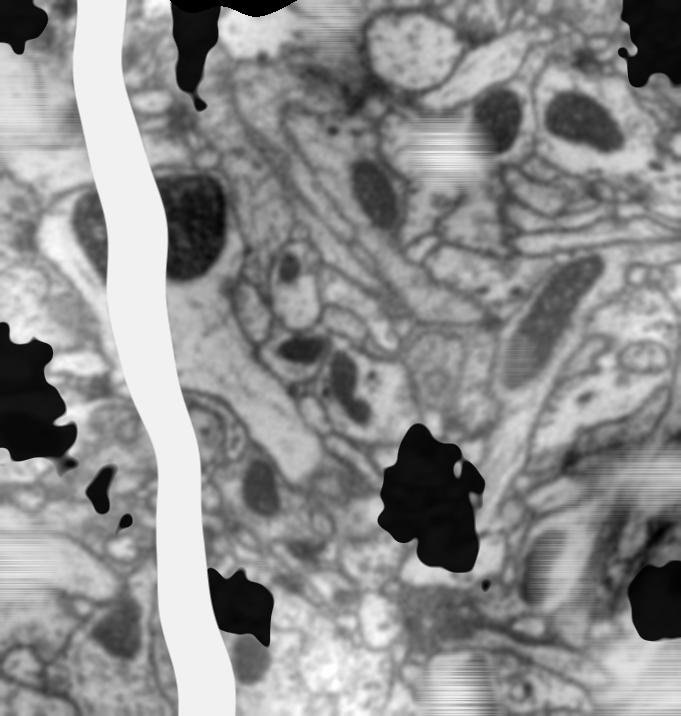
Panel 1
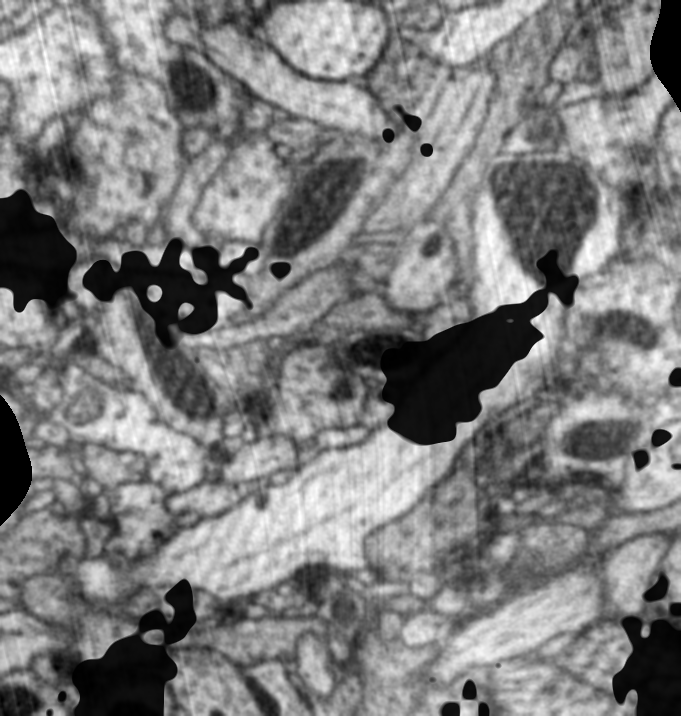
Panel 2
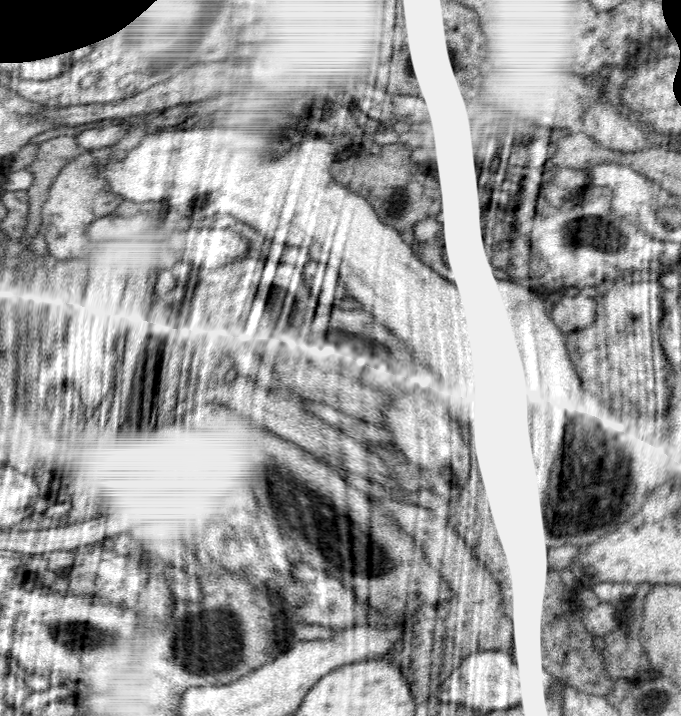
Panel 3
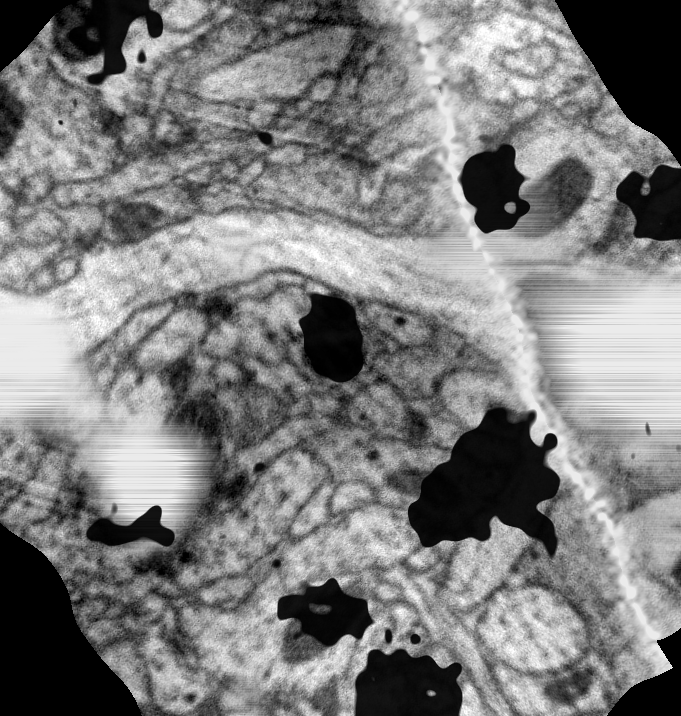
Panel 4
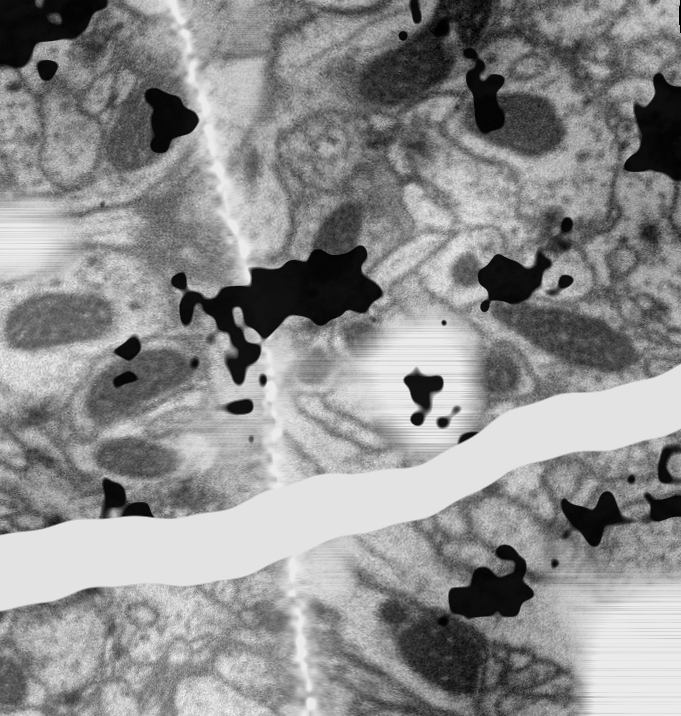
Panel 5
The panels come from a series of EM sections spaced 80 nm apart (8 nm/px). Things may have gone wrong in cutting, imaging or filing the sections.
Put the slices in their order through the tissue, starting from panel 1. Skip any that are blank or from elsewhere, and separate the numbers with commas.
1, 3, 2, 4, 5

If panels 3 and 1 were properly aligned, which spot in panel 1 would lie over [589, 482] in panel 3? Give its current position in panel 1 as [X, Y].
[178, 224]

